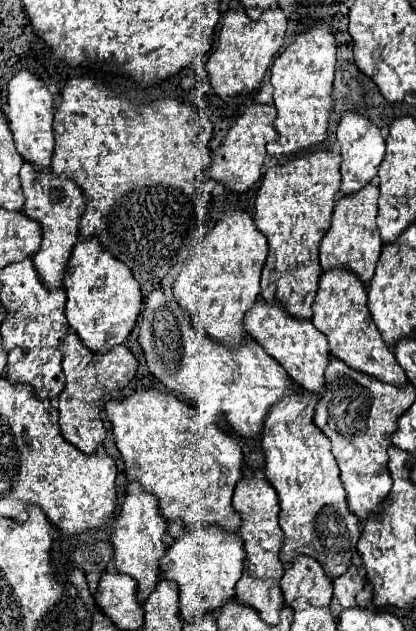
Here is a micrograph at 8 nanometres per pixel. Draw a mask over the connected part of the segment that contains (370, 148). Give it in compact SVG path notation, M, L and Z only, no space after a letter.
M347 111L337 125L337 141L341 145L341 193L349 195L359 191L365 183L373 181L377 175L377 167L385 155L385 139L379 127L365 115L357 111Z

